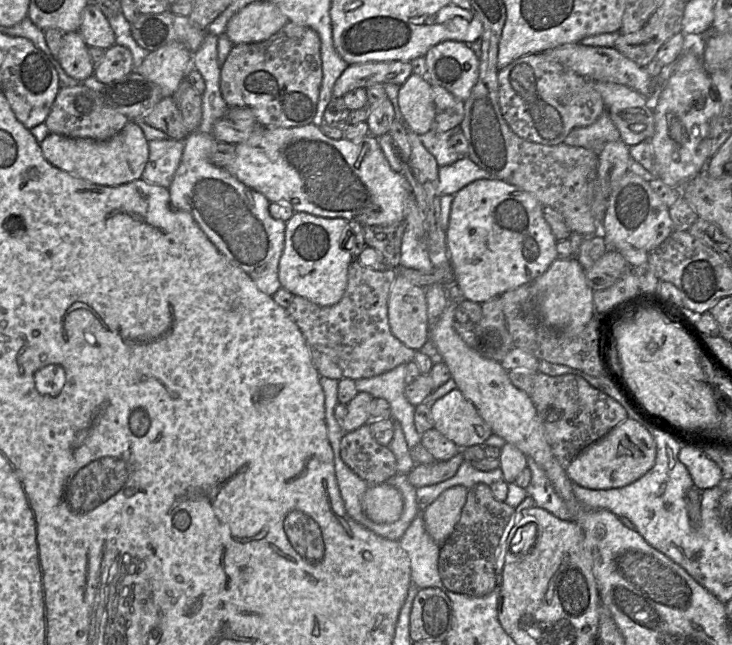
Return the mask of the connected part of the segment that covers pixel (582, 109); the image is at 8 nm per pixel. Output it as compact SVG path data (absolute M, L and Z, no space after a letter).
M543 52L521 56L499 69L498 101L501 114L520 138L546 146L562 144L576 128L595 123L604 103L593 82L569 70Z

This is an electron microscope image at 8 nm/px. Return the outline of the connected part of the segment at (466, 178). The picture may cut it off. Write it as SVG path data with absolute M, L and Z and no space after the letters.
M462 157L453 164L440 167L438 174L441 224L446 233L454 195L474 181L497 178L478 167L469 157Z

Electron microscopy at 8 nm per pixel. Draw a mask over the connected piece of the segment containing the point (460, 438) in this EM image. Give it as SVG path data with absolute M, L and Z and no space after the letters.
M458 388L431 405L434 427L460 449L482 445L492 435L489 425Z

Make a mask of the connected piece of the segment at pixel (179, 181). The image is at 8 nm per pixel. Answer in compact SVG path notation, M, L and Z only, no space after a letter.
M206 32L201 47L192 57L191 66L200 72L206 85L202 94L202 121L199 128L191 132L184 140L181 161L168 188L170 201L175 209L190 213L209 240L229 262L241 268L262 292L272 296L282 287L278 278L278 266L284 249L286 222L274 219L270 215L271 202L263 194L243 184L226 168L217 167L210 161L211 149L216 142L213 136L214 124L225 117L229 109L220 89L221 66L218 63L217 43L218 37Z

